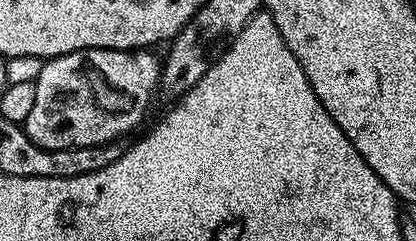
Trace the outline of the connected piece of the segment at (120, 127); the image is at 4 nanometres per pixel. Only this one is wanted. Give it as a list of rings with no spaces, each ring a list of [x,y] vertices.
[[[79,49],[73,53],[67,53],[61,57],[54,57],[45,60],[42,71],[36,80],[36,90],[34,91],[34,111],[26,115],[23,128],[26,130],[30,140],[37,141],[45,149],[65,149],[66,147],[94,147],[105,145],[117,139],[127,138],[127,133],[132,133],[144,121],[144,116],[148,113],[148,108],[152,105],[152,96],[157,96],[160,84],[160,70],[162,61],[159,56],[155,57],[152,51],[129,51],[126,49]]]

